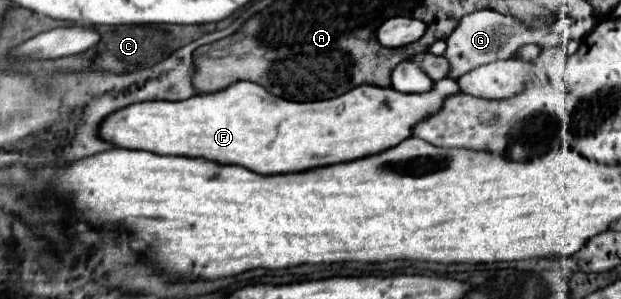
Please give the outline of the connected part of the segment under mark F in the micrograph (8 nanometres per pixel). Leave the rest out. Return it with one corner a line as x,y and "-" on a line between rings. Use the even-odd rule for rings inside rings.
440,79
436,81
434,89
428,93
398,93
392,87
378,89
374,85
362,85
352,89
340,97
326,99
326,101
310,101
310,103
290,103
286,99
278,99
260,85
250,81
238,81
228,89
218,93
200,93
192,95
184,101
146,101
122,107
110,117
106,117
100,127
98,135
106,143
124,149
144,149
156,155
180,155
180,157
194,157
206,159
218,165
242,165
254,173
290,173
290,169
314,169
314,165
334,165
338,161
352,161
358,157
366,157
370,153
386,151
406,137
412,135
412,127
442,105
440,101
446,95
458,93
456,79

